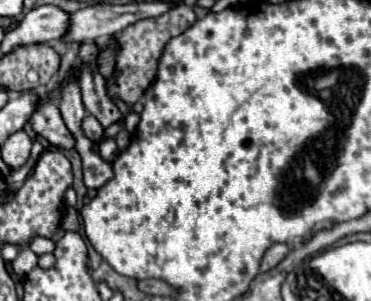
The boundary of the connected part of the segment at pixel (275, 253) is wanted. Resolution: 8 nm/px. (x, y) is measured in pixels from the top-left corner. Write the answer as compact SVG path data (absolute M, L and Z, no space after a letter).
M273 244L273 246L265 252L265 256L263 256L263 260L261 260L261 272L267 272L267 270L271 270L273 266L277 266L277 264L287 256L287 252L289 252L289 246L287 246L287 244Z

